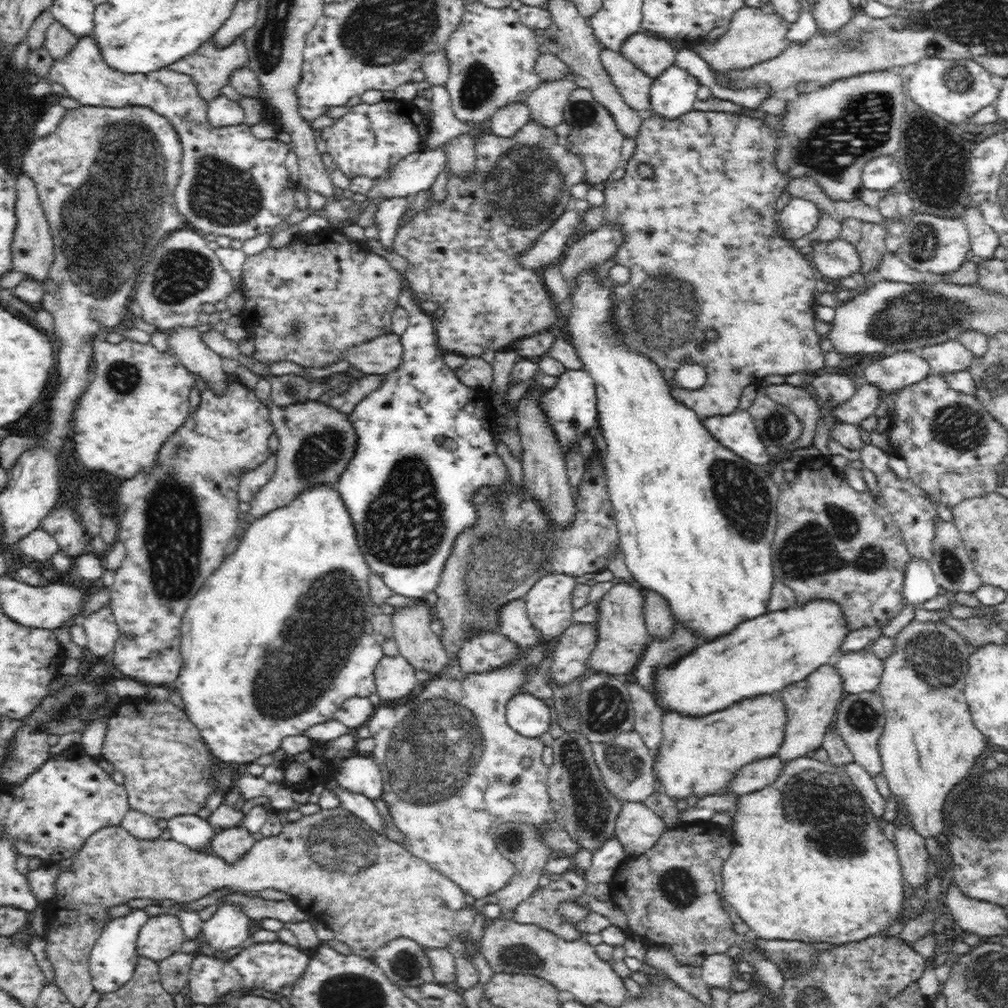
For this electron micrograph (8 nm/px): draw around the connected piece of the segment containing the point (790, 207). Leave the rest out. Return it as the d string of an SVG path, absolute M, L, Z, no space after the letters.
M793 197L778 213L778 218L784 238L793 242L812 233L818 226L819 209L810 200Z

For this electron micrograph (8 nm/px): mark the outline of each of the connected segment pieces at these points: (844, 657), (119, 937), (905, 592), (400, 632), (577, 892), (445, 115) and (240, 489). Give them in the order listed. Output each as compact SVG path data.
M871 650L839 652L830 663L841 678L844 693L877 690L883 672L883 660Z
M132 909L130 913L112 919L112 922L108 922L104 927L102 936L92 948L92 956L89 956L89 967L96 992L102 995L115 992L130 980L138 960L135 953L135 940L138 938L139 930L148 919L149 916L143 910Z
M913 556L906 563L901 597L903 606L922 608L934 596L938 596L940 585L936 582L930 560Z
M418 600L415 604L394 610L391 619L393 626L392 637L398 643L399 654L408 659L408 662L414 665L416 670L426 671L435 676L444 667L450 665L452 660L450 660L448 651L444 648L440 637L430 630L432 614L435 614L432 606L429 606L424 600Z
M571 868L564 871L558 880L551 880L548 885L538 888L538 890L530 894L528 900L520 902L520 904L514 908L514 912L511 916L509 916L509 918L520 924L535 924L544 930L553 932L556 936L559 936L568 942L583 940L584 934L580 933L575 926L570 926L567 922L561 920L555 910L558 903L562 902L564 899L572 899L576 901L578 898L580 898L580 896L582 896L582 894L586 894L586 892L589 891L590 895L592 895L592 886L590 886L588 881L586 881L584 874L577 869Z
M433 86L429 90L432 93L430 100L431 108L434 109L434 118L429 122L429 133L423 147L429 150L438 150L438 148L443 148L451 138L472 130L456 120L445 86Z
M271 454L258 468L238 475L237 497L240 502L250 502L252 497L276 472L277 454Z

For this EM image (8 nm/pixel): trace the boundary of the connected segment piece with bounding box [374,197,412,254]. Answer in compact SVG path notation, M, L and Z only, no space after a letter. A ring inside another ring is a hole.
M392 198L392 200L385 200L376 206L374 212L374 225L378 230L377 238L380 237L380 243L387 254L395 252L392 250L394 246L394 238L400 224L400 217L412 198Z

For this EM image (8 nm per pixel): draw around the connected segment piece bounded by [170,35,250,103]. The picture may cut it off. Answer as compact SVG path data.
M241 35L236 37L236 40L233 40L229 45L223 46L208 40L196 52L192 52L192 55L187 56L186 59L171 64L170 68L174 72L191 76L192 80L196 83L200 98L205 100L206 103L211 103L218 96L223 96L222 88L230 84L230 76L236 70L248 67L248 62L250 62L250 59L248 59L247 44Z

